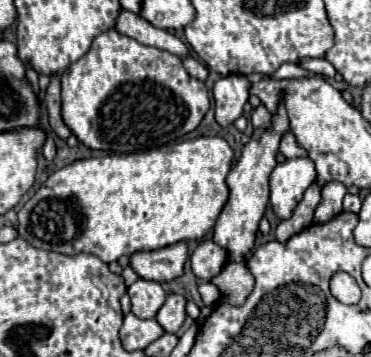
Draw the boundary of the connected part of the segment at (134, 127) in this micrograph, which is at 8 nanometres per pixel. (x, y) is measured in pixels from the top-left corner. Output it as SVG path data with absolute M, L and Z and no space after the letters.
M105 31L89 53L61 73L63 121L89 149L149 151L191 133L209 111L205 83L189 81L181 59L119 33Z

